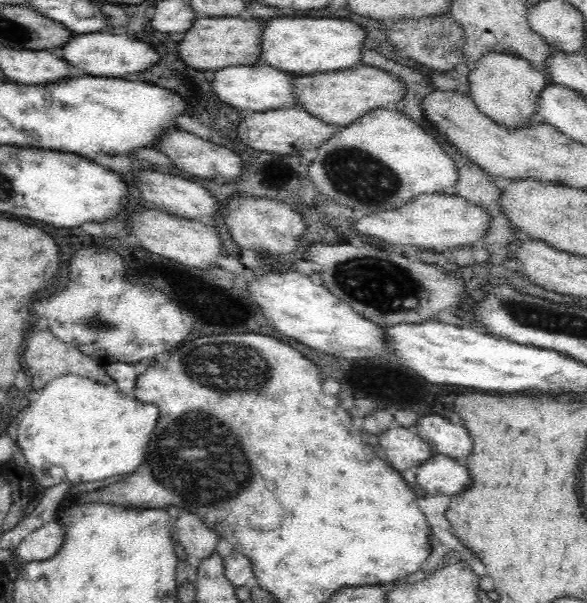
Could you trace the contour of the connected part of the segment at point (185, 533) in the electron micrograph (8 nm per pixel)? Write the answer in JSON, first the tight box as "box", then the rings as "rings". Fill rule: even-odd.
{"box":[174,511,218,562],"rings":[[[187,511],[180,512],[176,520],[174,537],[193,562],[208,558],[216,552],[218,546],[217,534],[208,528],[202,519]]]}

